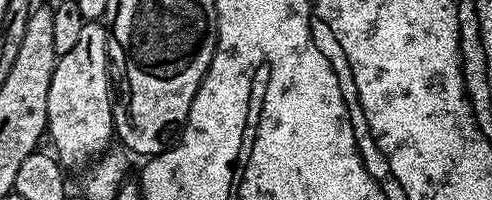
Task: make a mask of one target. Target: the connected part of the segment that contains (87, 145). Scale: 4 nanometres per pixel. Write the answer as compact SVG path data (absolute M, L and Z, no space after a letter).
M84 22L73 50L56 59L53 82L49 82L46 135L49 140L51 136L52 142L55 143L54 151L67 170L79 167L82 169L92 157L102 153L110 145L107 144L110 140L113 140L113 80L109 75L107 59L107 29L102 23Z

